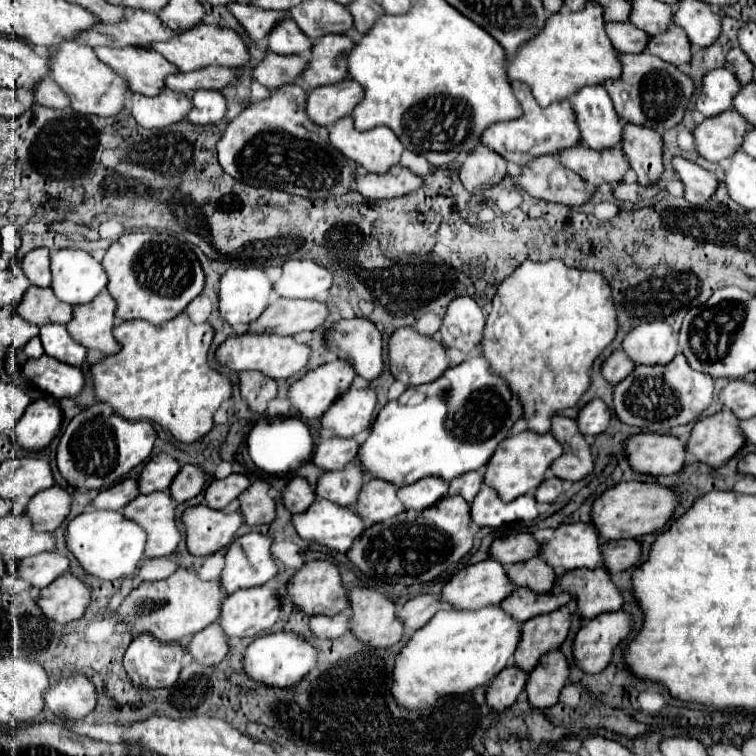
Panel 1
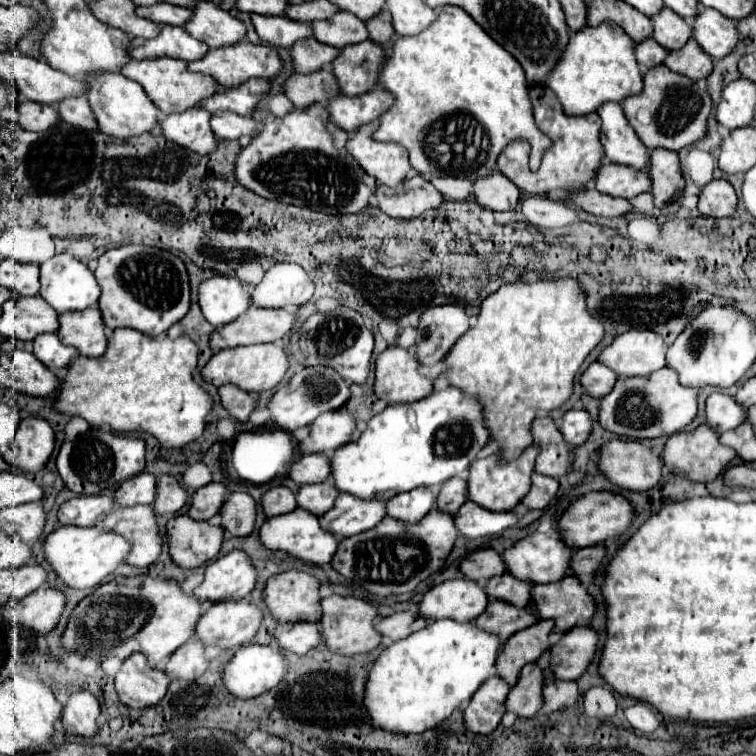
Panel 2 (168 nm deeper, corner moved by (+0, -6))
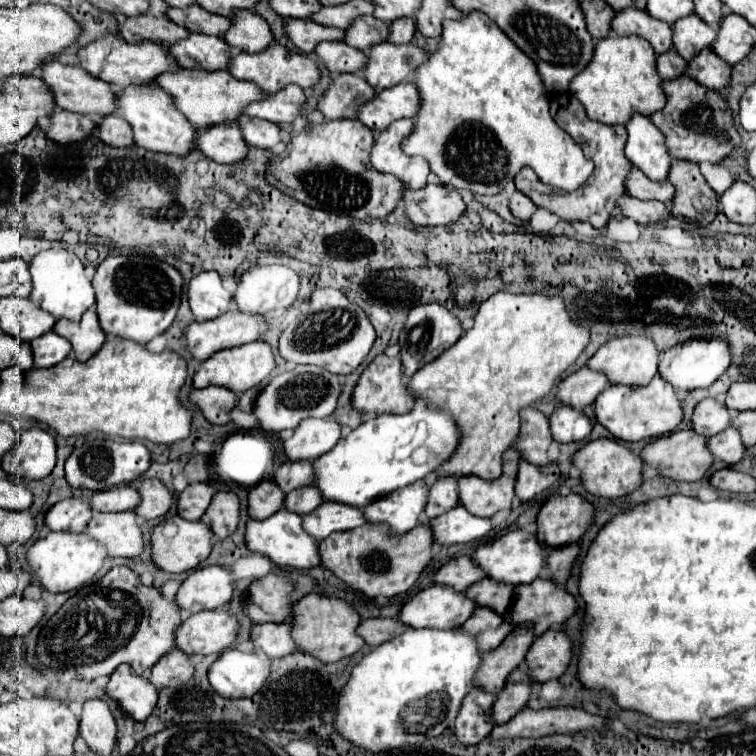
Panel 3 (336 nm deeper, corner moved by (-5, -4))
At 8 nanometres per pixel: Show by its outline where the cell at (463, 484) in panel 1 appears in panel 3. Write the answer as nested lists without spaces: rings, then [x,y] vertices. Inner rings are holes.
[[[442,474],[434,480],[432,488],[430,488],[430,496],[428,496],[428,504],[426,504],[426,516],[438,518],[444,512],[452,510],[454,506],[458,506],[460,496],[458,496],[458,478],[454,474]]]

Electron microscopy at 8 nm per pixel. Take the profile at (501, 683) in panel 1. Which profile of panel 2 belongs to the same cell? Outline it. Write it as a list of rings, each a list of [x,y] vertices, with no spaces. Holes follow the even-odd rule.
[[[499,676],[487,678],[469,700],[469,706],[463,710],[465,728],[473,734],[491,734],[505,714],[503,702],[509,690],[511,688]]]

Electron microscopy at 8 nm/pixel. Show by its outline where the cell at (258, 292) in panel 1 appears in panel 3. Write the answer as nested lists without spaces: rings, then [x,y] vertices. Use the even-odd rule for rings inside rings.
[[[202,272],[190,280],[188,302],[194,318],[204,322],[234,308],[234,294],[224,288],[218,272]]]

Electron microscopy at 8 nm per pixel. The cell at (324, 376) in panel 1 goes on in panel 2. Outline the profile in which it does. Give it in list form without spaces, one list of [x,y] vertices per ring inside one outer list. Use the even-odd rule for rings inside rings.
[[[313,366],[313,368],[299,370],[285,386],[281,386],[271,396],[267,410],[271,414],[273,424],[279,430],[293,432],[295,428],[309,426],[323,412],[343,408],[347,400],[349,400],[349,384],[335,370],[329,370],[327,366]]]

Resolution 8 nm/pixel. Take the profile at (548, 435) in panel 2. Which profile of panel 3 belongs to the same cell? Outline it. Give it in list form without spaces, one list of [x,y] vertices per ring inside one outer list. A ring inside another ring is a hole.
[[[524,408],[520,412],[520,418],[522,428],[518,440],[514,442],[514,448],[520,450],[522,458],[534,466],[550,464],[548,448],[552,444],[552,432],[548,418],[536,408]]]

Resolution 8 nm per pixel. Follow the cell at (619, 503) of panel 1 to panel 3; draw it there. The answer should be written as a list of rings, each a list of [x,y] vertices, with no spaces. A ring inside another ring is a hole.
[[[580,494],[552,496],[538,514],[538,540],[544,548],[578,542],[594,524],[594,506]]]

